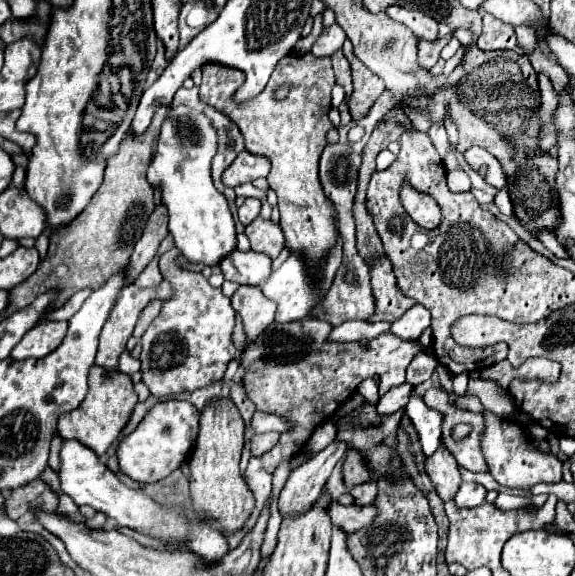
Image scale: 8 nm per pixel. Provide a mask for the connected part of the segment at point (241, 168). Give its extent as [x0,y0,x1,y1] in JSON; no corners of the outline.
[223,151,271,187]

